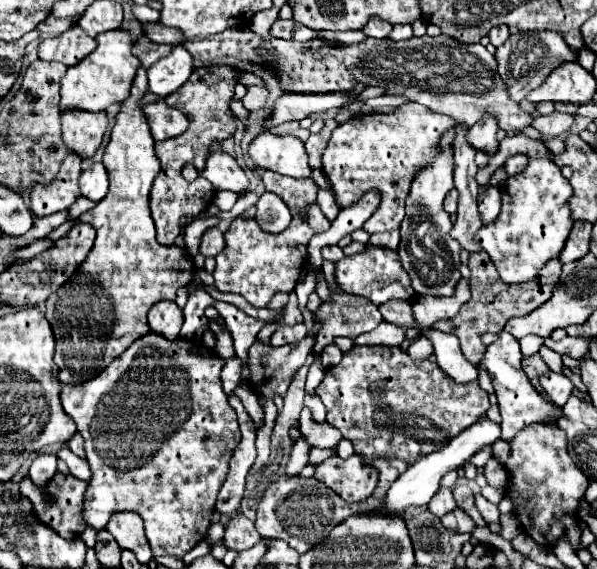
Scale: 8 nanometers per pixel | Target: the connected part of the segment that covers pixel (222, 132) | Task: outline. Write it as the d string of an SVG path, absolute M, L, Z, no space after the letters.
M226 65L200 67L200 69L192 71L192 75L184 83L184 87L180 87L178 91L174 91L172 95L168 95L164 99L170 107L180 109L188 117L190 127L178 137L156 143L156 157L160 159L162 169L156 175L152 191L150 191L150 211L152 211L152 219L156 223L156 239L162 245L172 245L176 241L176 237L180 233L180 219L184 215L196 215L196 213L206 211L212 203L210 199L214 199L214 195L216 195L214 187L204 177L198 177L196 181L182 179L182 167L186 163L192 163L196 167L196 171L200 173L204 169L210 145L214 141L222 141L222 139L234 135L236 125L230 115L230 99L234 95L234 85L236 85L234 69L230 69Z

